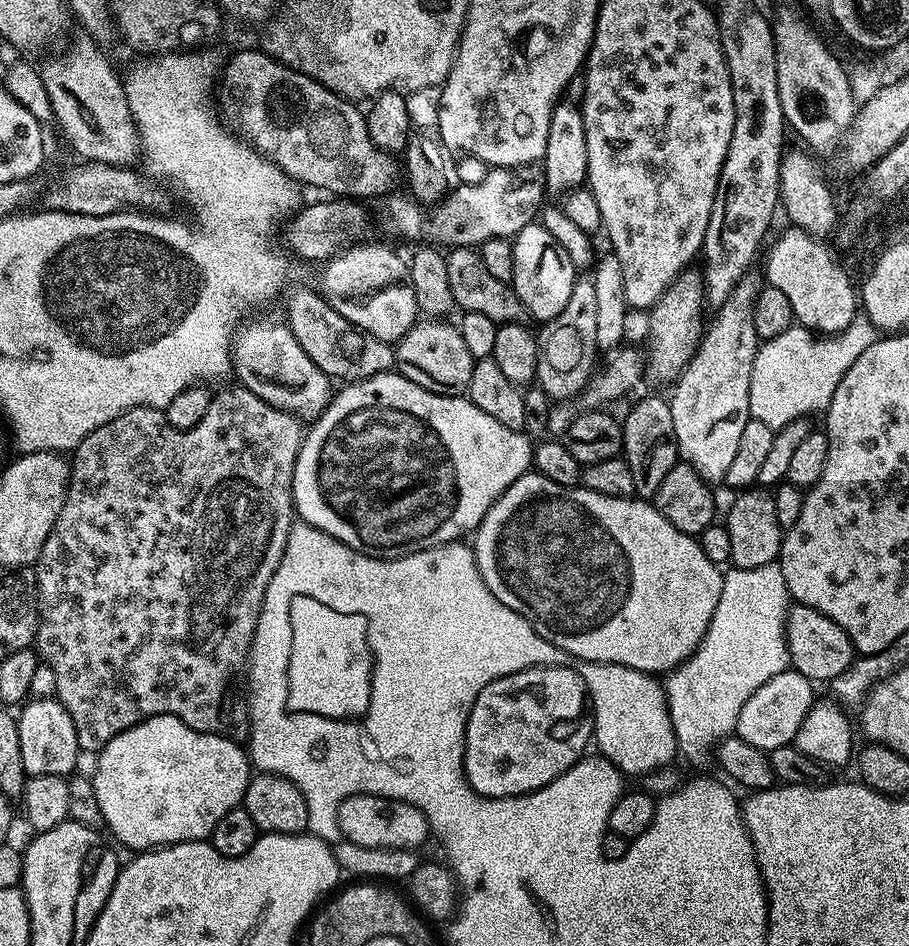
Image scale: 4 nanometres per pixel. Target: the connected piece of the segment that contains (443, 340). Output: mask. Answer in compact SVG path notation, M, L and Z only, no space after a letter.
M444 318L417 319L416 323L412 325L412 329L402 339L395 341L396 362L394 368L400 375L410 378L410 382L414 382L426 390L437 392L443 396L459 396L467 393L474 361L466 346L466 341L462 339L459 327L455 323L447 324L448 322Z

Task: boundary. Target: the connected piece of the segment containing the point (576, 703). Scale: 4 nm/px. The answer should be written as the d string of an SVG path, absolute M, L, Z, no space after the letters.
M570 666L567 668L524 668L521 672L515 672L490 682L490 686L486 686L486 690L482 690L478 694L468 715L468 725L464 728L464 777L468 780L469 786L480 796L506 798L507 796L521 796L527 792L536 792L542 786L554 782L554 778L561 776L565 770L572 768L576 761L585 755L584 747L590 744L593 736L588 691L576 671Z

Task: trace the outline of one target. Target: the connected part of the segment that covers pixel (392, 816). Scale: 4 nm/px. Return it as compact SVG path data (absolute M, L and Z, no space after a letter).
M361 792L340 803L336 811L336 828L343 839L354 842L358 846L370 846L371 848L416 850L419 849L419 844L430 836L428 820L420 808L410 806L401 800L391 800Z

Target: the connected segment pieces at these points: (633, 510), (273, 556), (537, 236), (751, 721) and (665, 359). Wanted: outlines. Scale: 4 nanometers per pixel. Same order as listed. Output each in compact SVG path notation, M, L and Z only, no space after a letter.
M529 470L518 477L504 493L497 498L494 506L486 510L482 522L476 527L474 533L474 551L476 565L494 598L510 610L522 614L530 626L542 638L546 638L563 652L569 652L577 660L590 662L610 662L630 666L639 672L649 674L667 674L687 660L694 649L700 645L706 630L710 626L710 618L714 618L714 606L718 606L718 598L722 594L724 577L721 569L706 554L702 554L702 546L695 536L687 536L674 522L670 522L657 510L655 503L644 498L625 498L622 496L607 496L592 492L583 486L563 488L558 482L550 482L550 478L541 476L535 470Z
M235 387L225 392L217 391L202 422L190 430L170 426L159 408L128 408L118 418L106 422L106 426L98 426L98 430L86 434L71 457L64 505L34 565L36 591L40 598L40 625L34 648L41 661L54 670L55 699L60 701L74 722L81 753L99 753L110 738L151 716L176 716L194 730L214 733L221 731L223 720L236 720L242 716L241 709L239 712L232 708L242 700L242 692L240 696L236 689L239 684L241 687L242 680L236 675L245 671L266 586L270 586L270 578L274 578L274 570L278 570L284 557L294 523L292 475L305 429L299 416L267 404L249 388Z
M539 222L526 225L514 237L512 253L514 274L510 283L516 297L524 303L525 313L529 317L532 315L537 322L552 320L565 309L578 279L578 269L574 262L570 262L570 254L566 254L558 238L554 238L554 234L550 234L550 230L546 230Z
M789 670L782 674L774 674L770 682L758 686L754 694L742 706L742 714L738 714L735 735L742 737L747 744L756 748L767 749L769 746L787 745L790 734L796 733L798 726L802 726L802 718L812 709L813 681L807 680L801 672Z
M685 270L664 292L664 297L647 313L648 350L646 349L646 376L649 380L675 381L684 371L700 339L706 331L706 320L700 315L706 312L704 278L699 271Z

